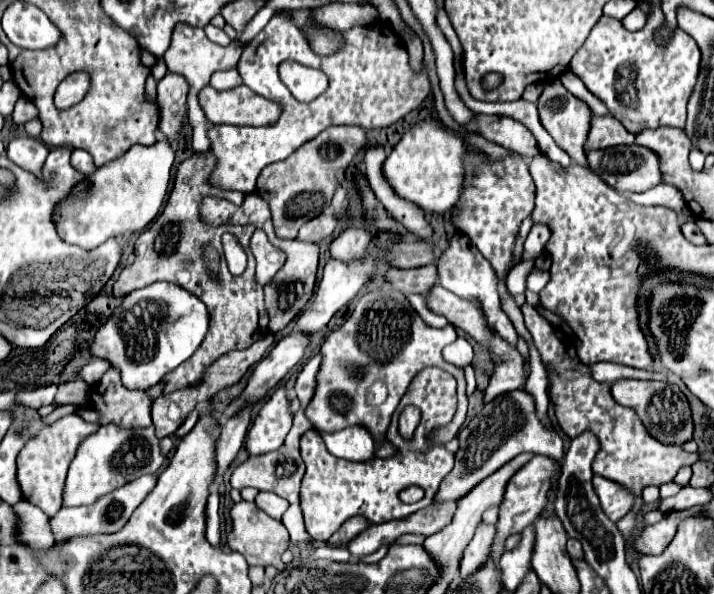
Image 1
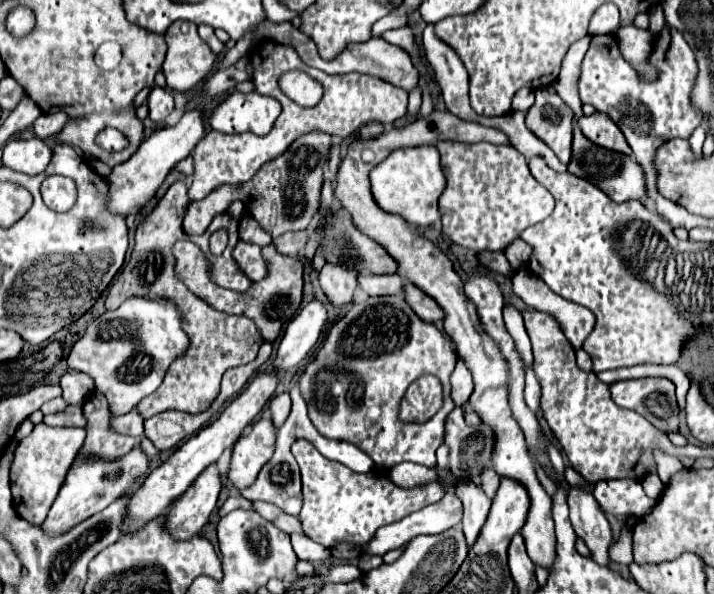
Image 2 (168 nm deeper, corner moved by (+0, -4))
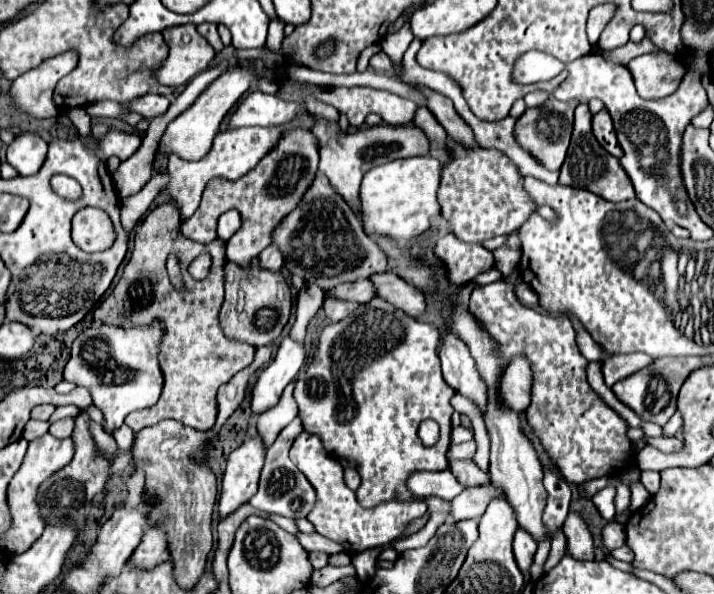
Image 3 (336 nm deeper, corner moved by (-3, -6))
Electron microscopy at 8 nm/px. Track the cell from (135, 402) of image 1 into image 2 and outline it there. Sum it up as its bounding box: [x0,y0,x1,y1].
[80,391,142,459]

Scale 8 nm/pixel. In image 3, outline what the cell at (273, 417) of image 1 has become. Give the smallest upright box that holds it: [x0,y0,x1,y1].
[219,437,265,517]

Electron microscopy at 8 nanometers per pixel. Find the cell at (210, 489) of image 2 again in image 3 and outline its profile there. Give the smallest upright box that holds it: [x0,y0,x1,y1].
[127,525,169,569]

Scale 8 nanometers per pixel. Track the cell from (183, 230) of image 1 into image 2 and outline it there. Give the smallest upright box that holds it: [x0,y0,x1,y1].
[106,179,264,419]

